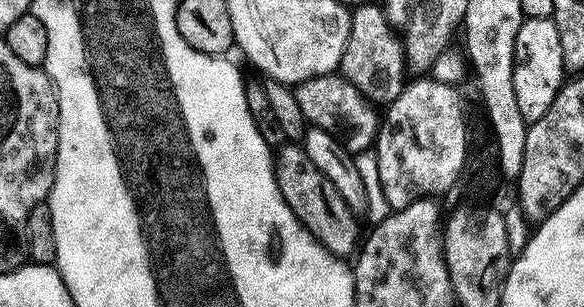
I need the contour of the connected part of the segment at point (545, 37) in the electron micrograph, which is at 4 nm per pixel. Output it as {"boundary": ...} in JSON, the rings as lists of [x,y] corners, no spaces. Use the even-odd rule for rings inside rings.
{"boundary":[[[523,19],[516,34],[512,88],[515,90],[516,105],[527,125],[535,124],[540,118],[544,118],[544,114],[548,114],[548,106],[552,106],[556,94],[562,89],[567,72],[560,50],[560,34],[553,19]]]}

